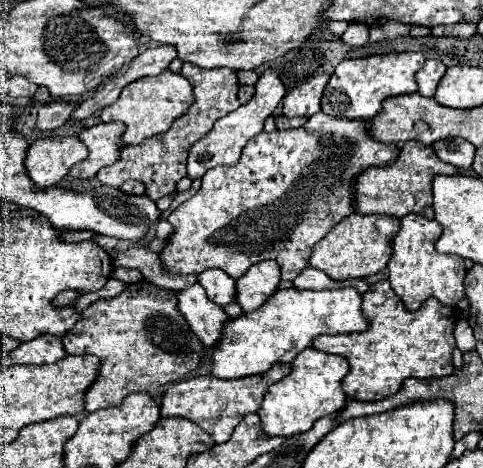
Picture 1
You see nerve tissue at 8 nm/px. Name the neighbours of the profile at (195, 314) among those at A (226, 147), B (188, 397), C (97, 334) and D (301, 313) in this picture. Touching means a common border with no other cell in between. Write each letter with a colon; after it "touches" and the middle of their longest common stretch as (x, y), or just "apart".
A: apart
B: apart
C: touches (189, 325)
D: touches (221, 333)

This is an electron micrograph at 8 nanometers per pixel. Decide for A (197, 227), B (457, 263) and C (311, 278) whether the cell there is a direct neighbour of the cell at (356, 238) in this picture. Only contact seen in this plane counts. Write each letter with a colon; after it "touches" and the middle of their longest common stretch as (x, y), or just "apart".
A: touches (327, 233)
B: touches (390, 257)
C: touches (325, 273)

